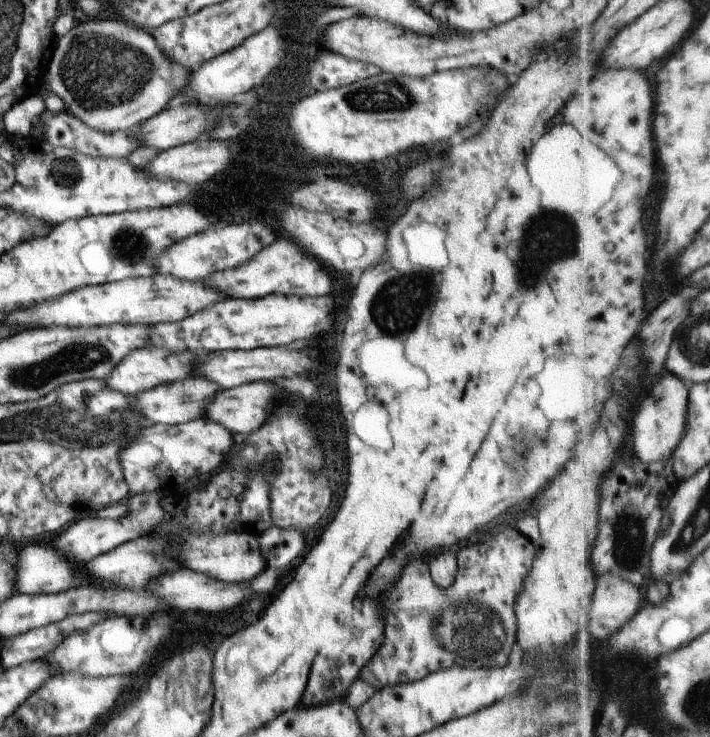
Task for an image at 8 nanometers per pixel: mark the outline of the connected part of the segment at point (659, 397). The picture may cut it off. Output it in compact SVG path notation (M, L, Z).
M666 369L663 378L653 386L651 394L639 404L637 416L632 422L634 452L643 462L665 462L673 456L687 432L689 401L690 385Z

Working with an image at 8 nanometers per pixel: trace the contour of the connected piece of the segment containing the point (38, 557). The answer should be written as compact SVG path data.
M27 546L14 561L16 578L12 587L17 593L30 595L69 590L79 584L71 566L51 546Z

